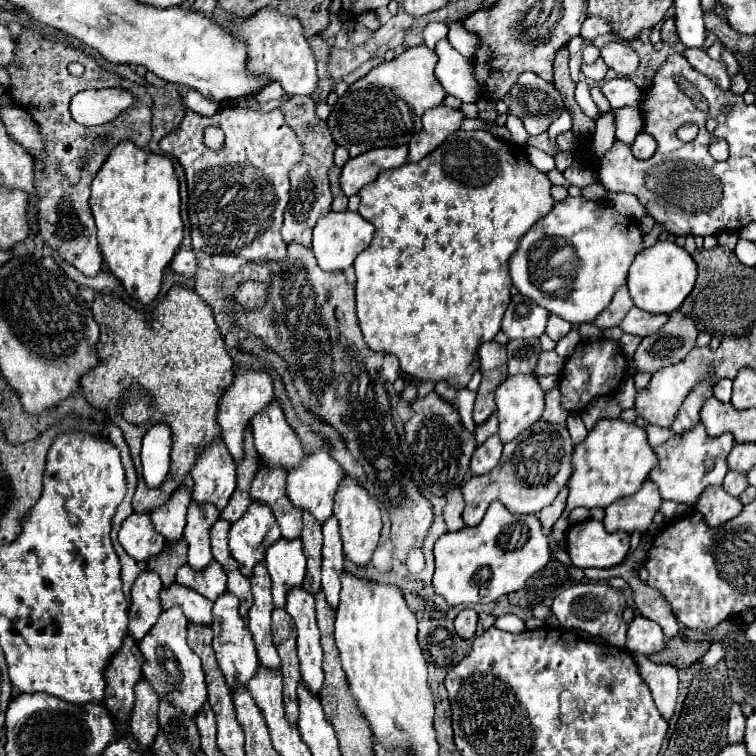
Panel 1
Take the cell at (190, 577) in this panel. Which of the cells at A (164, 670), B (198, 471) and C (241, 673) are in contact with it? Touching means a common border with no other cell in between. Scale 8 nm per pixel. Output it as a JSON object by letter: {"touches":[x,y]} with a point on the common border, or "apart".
{"A":"apart","B":"apart","C":{"touches":[220,595]}}

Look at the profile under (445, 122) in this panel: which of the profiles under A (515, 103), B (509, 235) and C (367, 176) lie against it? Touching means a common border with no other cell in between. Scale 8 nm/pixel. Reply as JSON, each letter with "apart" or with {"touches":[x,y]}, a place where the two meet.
{"A":"apart","B":{"touches":[433,150]},"C":{"touches":[407,153]}}

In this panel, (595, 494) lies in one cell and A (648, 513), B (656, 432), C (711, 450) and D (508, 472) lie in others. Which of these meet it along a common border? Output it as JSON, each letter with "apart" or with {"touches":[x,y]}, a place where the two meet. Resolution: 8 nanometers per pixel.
{"A":{"touches":[627,495]},"B":{"touches":[647,440]},"C":{"touches":[655,464]},"D":{"touches":[571,464]}}

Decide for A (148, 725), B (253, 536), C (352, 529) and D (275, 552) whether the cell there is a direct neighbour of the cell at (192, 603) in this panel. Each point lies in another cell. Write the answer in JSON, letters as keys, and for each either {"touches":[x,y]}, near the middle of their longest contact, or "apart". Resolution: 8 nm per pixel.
{"A":"apart","B":"apart","C":"apart","D":"apart"}

